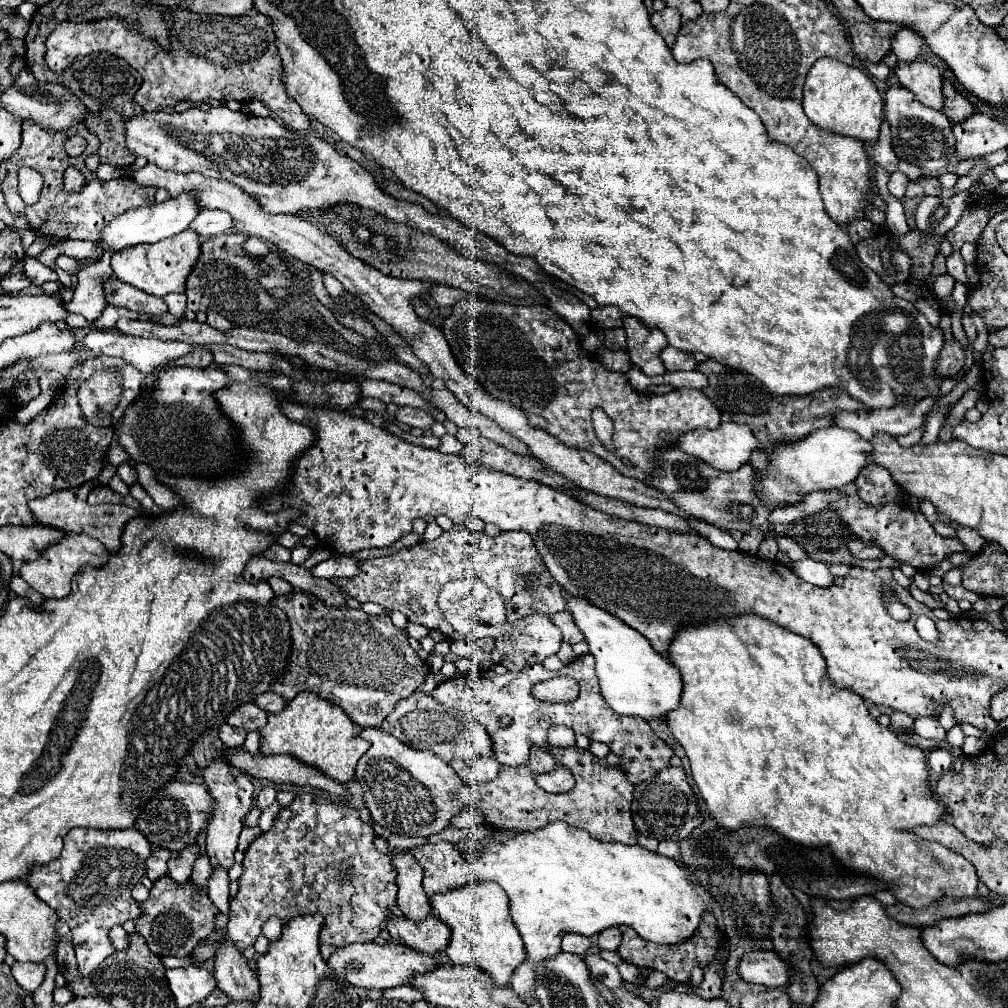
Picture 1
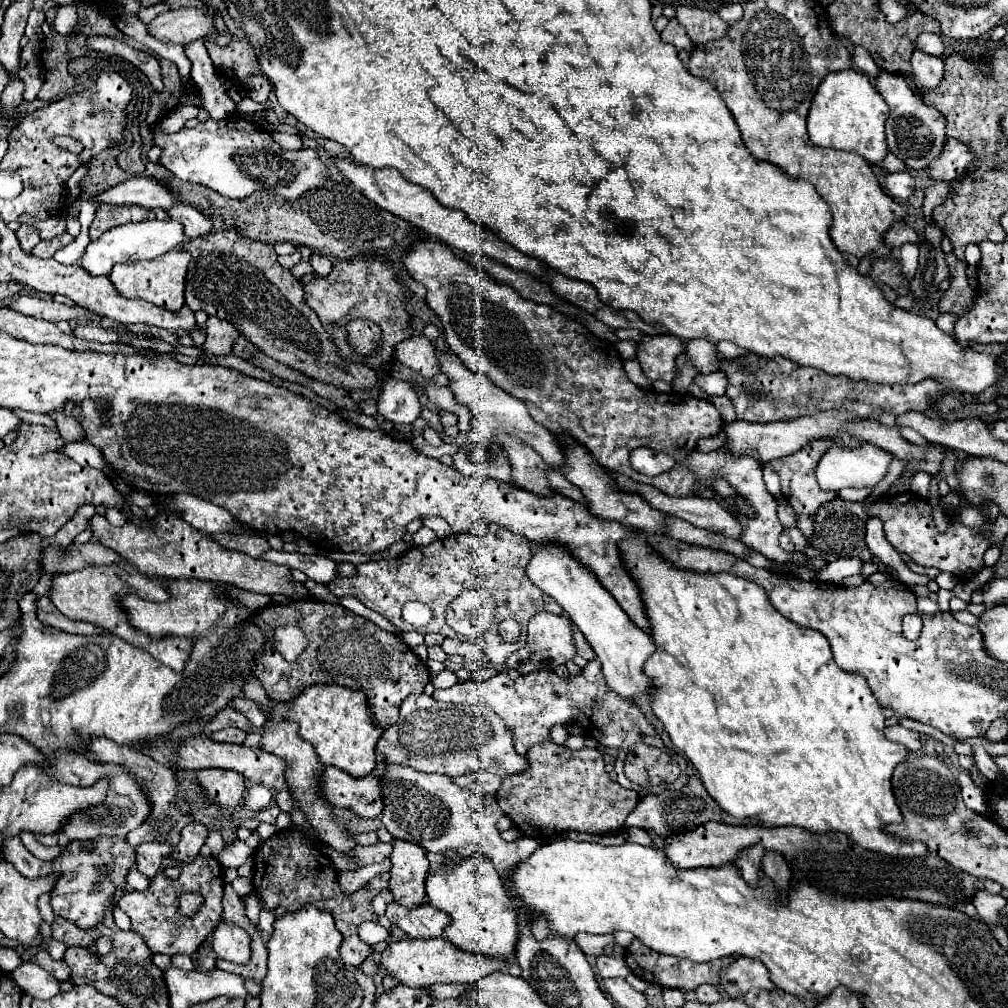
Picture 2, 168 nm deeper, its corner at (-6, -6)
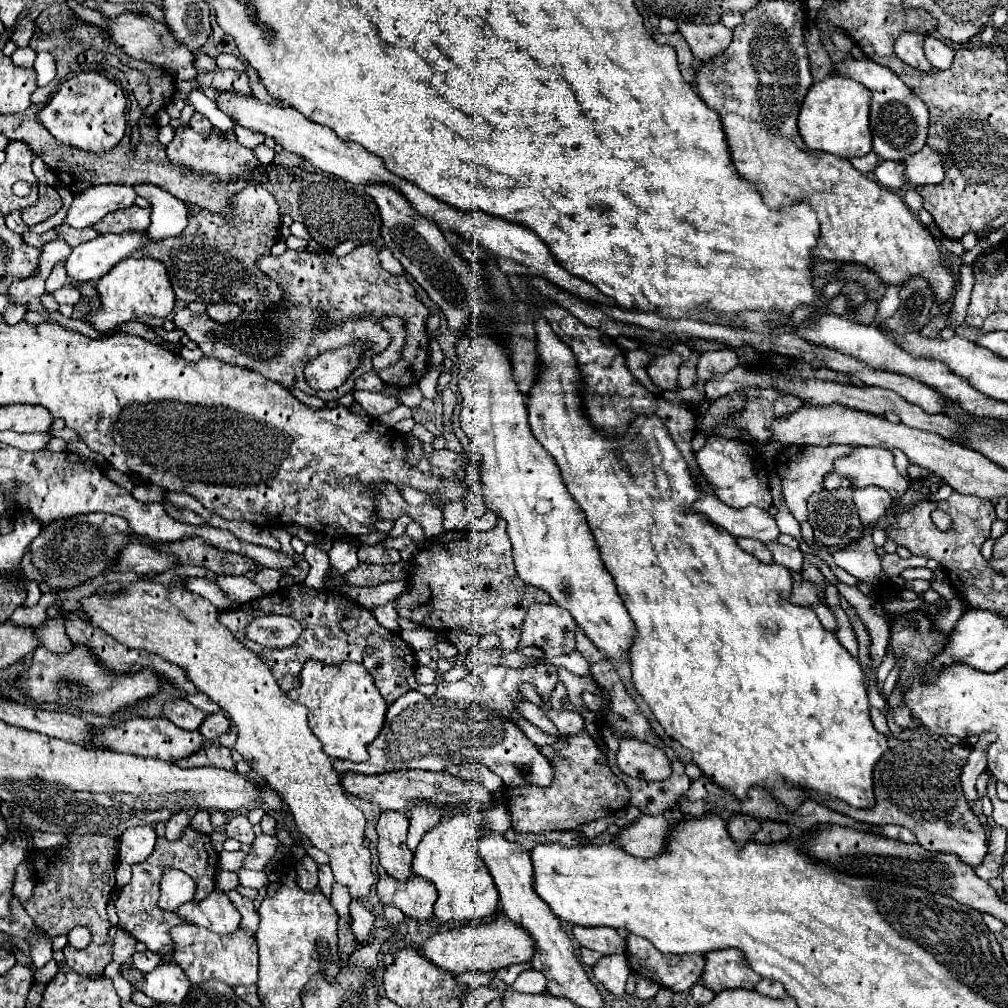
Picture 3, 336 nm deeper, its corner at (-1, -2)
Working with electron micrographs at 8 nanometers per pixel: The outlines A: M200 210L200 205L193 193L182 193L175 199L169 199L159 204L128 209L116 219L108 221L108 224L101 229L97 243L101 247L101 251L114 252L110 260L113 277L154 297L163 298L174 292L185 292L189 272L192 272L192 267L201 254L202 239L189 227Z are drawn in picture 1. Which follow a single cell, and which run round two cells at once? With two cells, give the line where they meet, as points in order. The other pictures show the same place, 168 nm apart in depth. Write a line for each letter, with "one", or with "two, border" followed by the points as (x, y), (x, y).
A: two, border (189, 227), (183, 229), (178, 234), (170, 235), (153, 243), (139, 243), (114, 253)

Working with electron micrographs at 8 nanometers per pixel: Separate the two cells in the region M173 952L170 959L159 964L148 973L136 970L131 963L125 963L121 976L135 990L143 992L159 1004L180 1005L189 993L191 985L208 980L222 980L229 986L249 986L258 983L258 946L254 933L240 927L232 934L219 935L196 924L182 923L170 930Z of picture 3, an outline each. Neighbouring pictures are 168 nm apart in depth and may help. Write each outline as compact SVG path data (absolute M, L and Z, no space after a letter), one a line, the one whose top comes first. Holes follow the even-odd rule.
M182 923L170 930L173 939L171 960L181 968L192 985L208 980L222 980L229 986L249 986L258 983L258 946L254 933L240 927L232 934L219 935L196 924Z
M166 959L155 970L148 973L136 970L131 963L125 963L121 976L135 990L143 992L159 1004L180 1005L189 993L192 982L171 959Z

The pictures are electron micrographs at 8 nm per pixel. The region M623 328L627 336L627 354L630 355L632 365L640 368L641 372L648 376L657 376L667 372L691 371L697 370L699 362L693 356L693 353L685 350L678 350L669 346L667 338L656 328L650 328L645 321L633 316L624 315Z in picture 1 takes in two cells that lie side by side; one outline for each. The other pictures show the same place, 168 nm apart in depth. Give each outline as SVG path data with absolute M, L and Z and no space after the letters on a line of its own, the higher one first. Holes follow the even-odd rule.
M624 315L623 328L627 336L627 354L632 365L648 376L666 373L661 352L669 345L667 338L656 328L650 328L645 321Z
M669 345L661 352L661 360L664 361L667 372L697 370L699 363L693 353Z

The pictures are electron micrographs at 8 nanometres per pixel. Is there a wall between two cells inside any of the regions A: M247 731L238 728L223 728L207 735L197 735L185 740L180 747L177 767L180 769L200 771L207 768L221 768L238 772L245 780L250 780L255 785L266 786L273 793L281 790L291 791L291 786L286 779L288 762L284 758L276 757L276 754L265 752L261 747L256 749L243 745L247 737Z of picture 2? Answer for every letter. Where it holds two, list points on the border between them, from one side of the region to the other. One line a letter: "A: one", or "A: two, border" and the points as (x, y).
A: two, border (209, 734), (215, 741), (242, 745)

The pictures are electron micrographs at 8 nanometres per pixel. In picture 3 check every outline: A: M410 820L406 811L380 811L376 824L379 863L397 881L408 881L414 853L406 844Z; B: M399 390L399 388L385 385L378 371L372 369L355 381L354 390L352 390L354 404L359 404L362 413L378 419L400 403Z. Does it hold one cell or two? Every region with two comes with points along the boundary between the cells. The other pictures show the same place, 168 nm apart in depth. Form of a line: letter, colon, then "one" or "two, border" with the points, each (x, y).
A: one
B: two, border (386, 385), (380, 391), (354, 390)

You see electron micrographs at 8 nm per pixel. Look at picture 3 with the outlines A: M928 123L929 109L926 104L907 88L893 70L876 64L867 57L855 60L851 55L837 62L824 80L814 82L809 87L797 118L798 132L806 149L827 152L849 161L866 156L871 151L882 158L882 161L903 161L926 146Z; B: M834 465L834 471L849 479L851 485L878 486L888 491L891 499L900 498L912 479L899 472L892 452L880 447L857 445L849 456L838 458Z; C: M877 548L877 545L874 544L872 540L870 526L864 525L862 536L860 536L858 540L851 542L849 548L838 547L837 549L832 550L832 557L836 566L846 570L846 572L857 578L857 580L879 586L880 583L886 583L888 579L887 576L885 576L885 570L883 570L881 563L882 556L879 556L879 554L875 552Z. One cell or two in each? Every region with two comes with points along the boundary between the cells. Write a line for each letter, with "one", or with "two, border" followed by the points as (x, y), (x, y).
A: two, border (832, 71), (854, 79), (868, 91), (868, 128), (871, 134), (872, 150)
B: one
C: one

